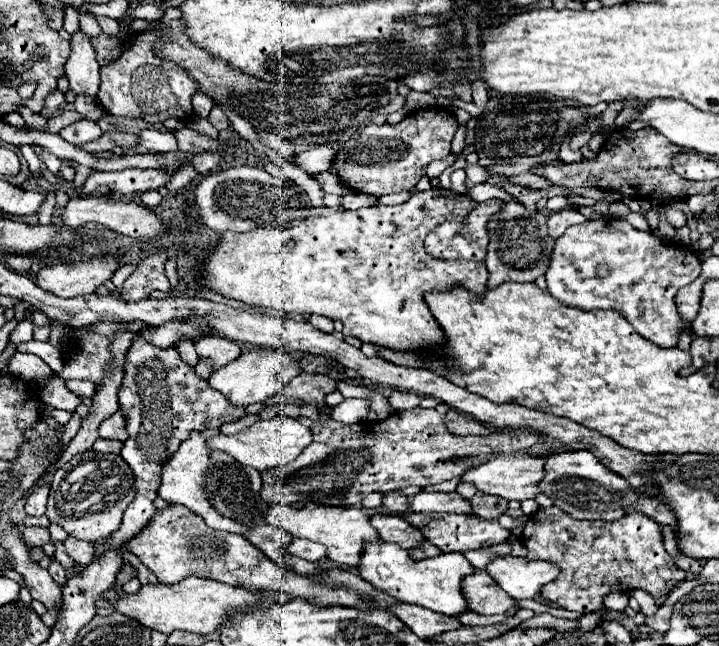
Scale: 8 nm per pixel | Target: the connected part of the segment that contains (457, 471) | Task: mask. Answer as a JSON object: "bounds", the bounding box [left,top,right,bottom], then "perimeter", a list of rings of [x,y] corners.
{"bounds":[260,408,540,506],"perimeter":[[[414,408],[396,412],[384,422],[362,422],[362,424],[340,424],[334,420],[320,418],[312,426],[314,442],[290,464],[278,466],[262,472],[262,490],[260,496],[268,504],[296,504],[306,500],[316,500],[330,506],[358,506],[360,500],[370,492],[392,492],[404,486],[434,486],[444,480],[452,480],[454,476],[462,476],[470,462],[488,462],[498,454],[514,454],[524,450],[540,440],[536,432],[492,432],[490,436],[454,436],[448,432],[444,424],[444,414],[438,410]]]}

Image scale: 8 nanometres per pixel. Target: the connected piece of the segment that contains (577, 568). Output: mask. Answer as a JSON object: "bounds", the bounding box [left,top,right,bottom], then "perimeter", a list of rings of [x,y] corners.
{"bounds":[522,506,686,614],"perimeter":[[[556,506],[540,508],[528,518],[522,542],[528,548],[530,560],[546,560],[560,568],[559,577],[542,586],[541,597],[580,614],[602,610],[602,600],[610,592],[640,588],[658,600],[686,580],[686,572],[676,568],[672,556],[664,548],[660,524],[640,512],[626,514],[606,524],[572,520],[572,516]]]}

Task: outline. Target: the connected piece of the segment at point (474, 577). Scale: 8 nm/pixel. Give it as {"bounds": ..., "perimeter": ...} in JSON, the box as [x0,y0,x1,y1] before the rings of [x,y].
{"bounds":[462,570,516,614],"perimeter":[[[486,570],[468,574],[462,580],[462,594],[468,602],[468,608],[476,614],[504,614],[516,602],[488,576]]]}

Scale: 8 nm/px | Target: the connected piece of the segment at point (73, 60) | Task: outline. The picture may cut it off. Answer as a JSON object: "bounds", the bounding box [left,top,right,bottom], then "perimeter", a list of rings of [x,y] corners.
{"bounds":[66,30,100,96],"perimeter":[[[78,30],[72,34],[70,46],[72,52],[66,60],[66,76],[70,80],[70,90],[76,94],[96,96],[100,88],[100,66],[92,40],[82,30]]]}

